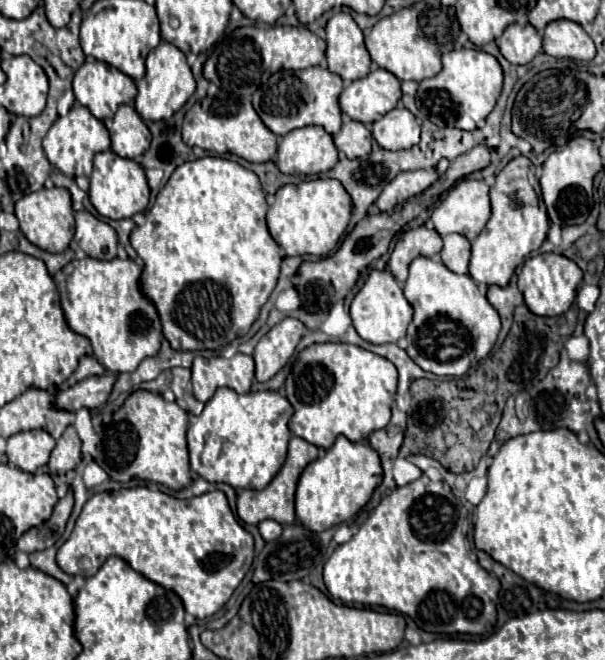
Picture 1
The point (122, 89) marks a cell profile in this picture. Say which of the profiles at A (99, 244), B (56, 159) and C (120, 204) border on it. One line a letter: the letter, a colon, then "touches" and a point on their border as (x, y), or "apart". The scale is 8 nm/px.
A: apart
B: touches (90, 112)
C: apart

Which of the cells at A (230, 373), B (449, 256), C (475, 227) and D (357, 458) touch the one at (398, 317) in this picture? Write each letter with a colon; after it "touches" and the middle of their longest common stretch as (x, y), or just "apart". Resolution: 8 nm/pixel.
A: apart
B: apart
C: apart
D: apart

